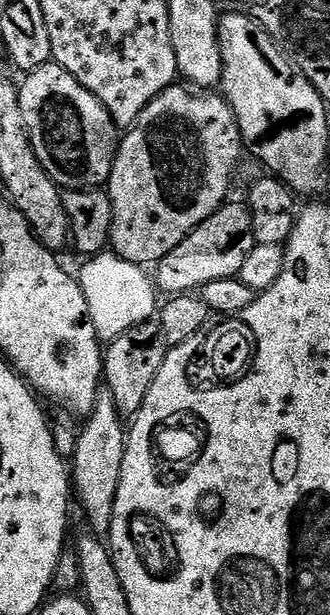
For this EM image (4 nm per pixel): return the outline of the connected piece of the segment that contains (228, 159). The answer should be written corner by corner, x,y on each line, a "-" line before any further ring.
189,86
163,90
143,114
120,137
117,157
109,175
107,191
113,207
113,225
109,235
112,251
127,262
156,266
179,242
183,242
211,214
226,203
233,171
243,156
241,131
224,95
206,94

